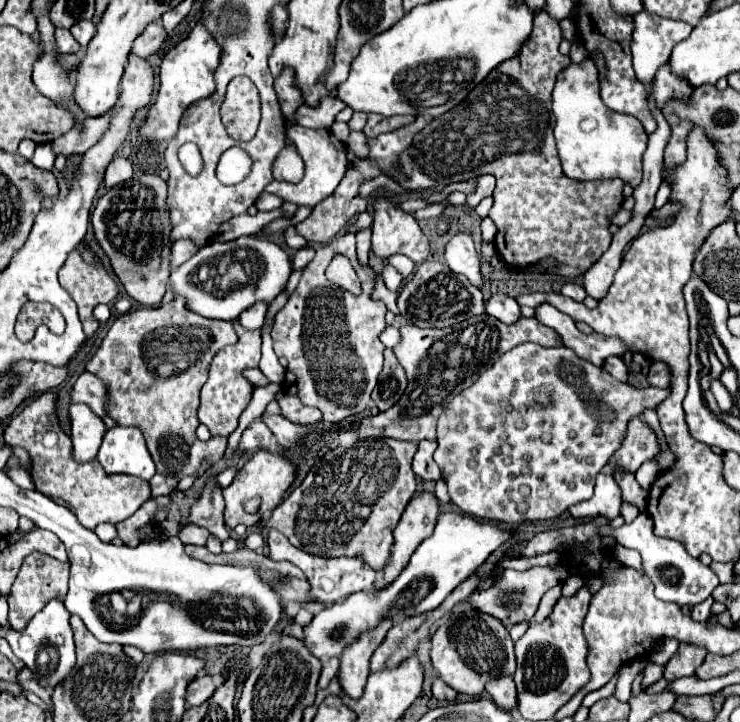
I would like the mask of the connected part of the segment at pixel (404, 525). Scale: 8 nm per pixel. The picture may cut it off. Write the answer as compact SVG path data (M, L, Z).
M418 492L404 510L400 524L394 530L394 548L388 560L388 566L384 568L384 582L374 584L374 588L384 588L390 584L402 568L408 564L412 552L432 536L432 528L436 524L436 518L440 514L438 498L432 492Z

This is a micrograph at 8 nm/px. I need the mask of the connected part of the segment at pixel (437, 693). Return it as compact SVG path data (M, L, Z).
M434 680L432 684L432 694L440 702L454 702L458 700L458 692L454 692L450 686L446 686L442 680Z

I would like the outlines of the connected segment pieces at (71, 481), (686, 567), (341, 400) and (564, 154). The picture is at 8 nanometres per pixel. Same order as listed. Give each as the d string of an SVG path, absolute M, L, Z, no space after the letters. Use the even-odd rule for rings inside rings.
M44 392L38 398L30 400L22 410L18 410L16 416L12 416L4 432L6 444L20 446L28 452L30 460L28 474L36 490L50 498L62 498L72 510L72 514L80 520L80 524L84 524L84 528L94 530L102 522L118 524L126 520L150 498L150 484L134 476L110 476L96 460L88 464L74 462L70 456L72 450L70 436L66 436L60 430L54 404L56 404L54 392Z
M641 512L632 524L624 524L618 530L610 530L608 526L600 528L600 536L614 536L620 546L634 548L642 554L642 570L654 584L654 594L660 600L674 602L678 606L694 606L704 602L712 590L720 584L718 577L709 566L704 566L700 560L692 558L684 544L678 540L658 538L654 536L653 521L647 512Z
M338 234L332 244L322 246L316 250L314 260L306 266L298 288L288 298L282 312L276 314L272 338L274 338L274 352L278 356L284 356L288 360L288 372L294 374L294 384L287 386L284 381L284 391L289 395L295 395L302 400L304 406L316 406L324 414L324 422L342 422L344 418L356 416L368 408L370 392L374 390L378 376L384 366L384 344L380 342L380 334L386 328L386 304L372 298L374 286L376 286L376 272L370 266L360 264L356 256L356 238L354 234ZM334 254L344 254L350 258L354 270L358 272L362 280L362 294L352 296L346 290L328 290L328 278L324 276L324 270L328 266L328 260Z
M592 60L570 64L560 72L552 92L552 110L556 116L554 138L566 176L574 180L620 178L632 186L640 184L642 154L648 136L634 116L604 108L604 102L600 100L600 78Z

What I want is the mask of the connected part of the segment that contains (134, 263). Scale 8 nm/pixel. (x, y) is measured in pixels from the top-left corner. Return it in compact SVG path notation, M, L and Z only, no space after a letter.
M142 174L124 184L108 188L106 194L98 198L90 222L94 226L96 242L110 258L112 270L128 296L142 306L158 306L170 276L170 220L166 206L166 182L158 174Z

